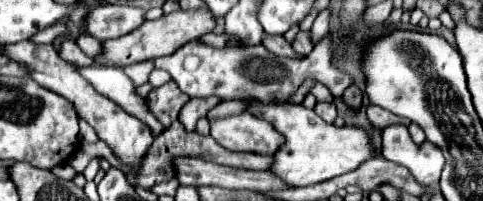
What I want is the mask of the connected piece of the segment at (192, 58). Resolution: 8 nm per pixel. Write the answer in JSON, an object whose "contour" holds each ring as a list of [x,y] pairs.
{"contour":[[[326,38],[314,46],[312,54],[306,58],[284,58],[268,52],[262,44],[260,46],[244,46],[244,48],[210,48],[196,42],[188,42],[186,46],[178,48],[172,56],[164,56],[154,60],[156,68],[170,72],[172,80],[186,92],[190,98],[208,98],[220,96],[224,100],[238,100],[238,98],[256,98],[266,104],[284,104],[306,78],[320,80],[332,96],[340,98],[346,86],[350,86],[350,76],[338,72],[334,66],[328,64],[326,58]]]}

